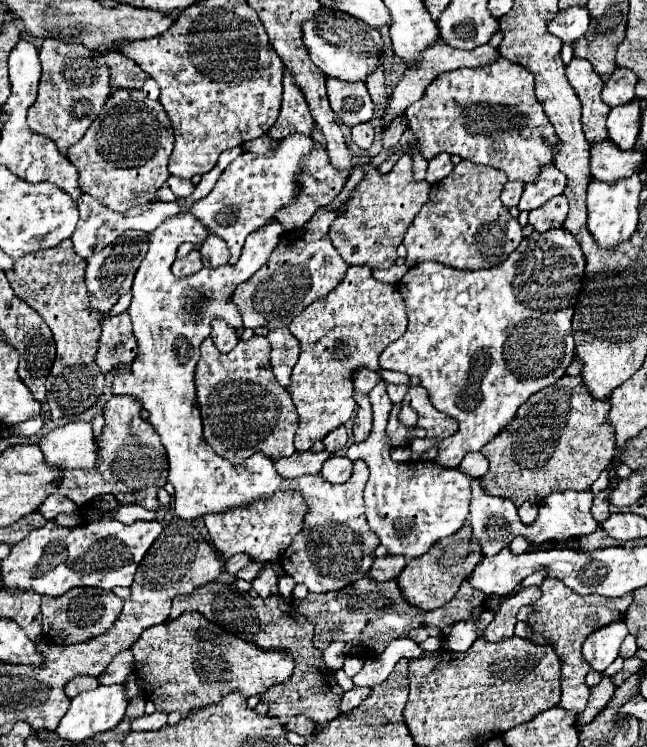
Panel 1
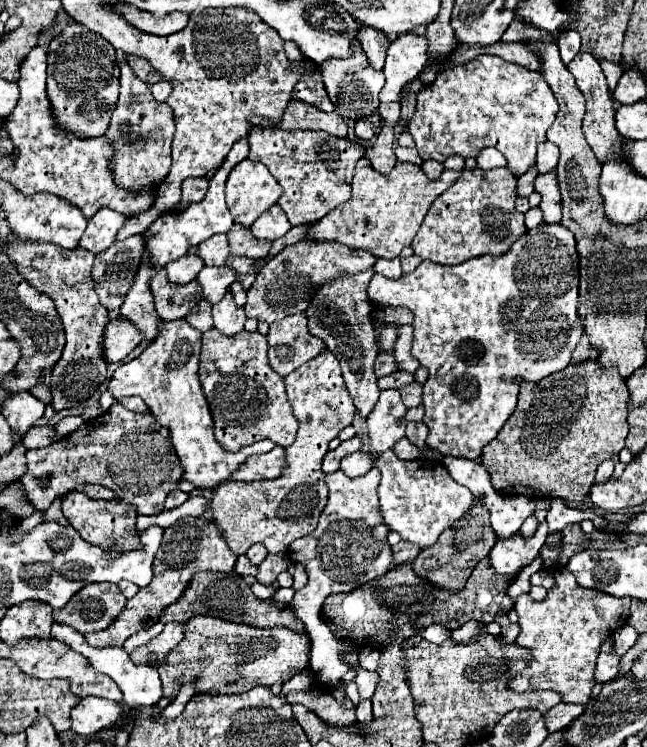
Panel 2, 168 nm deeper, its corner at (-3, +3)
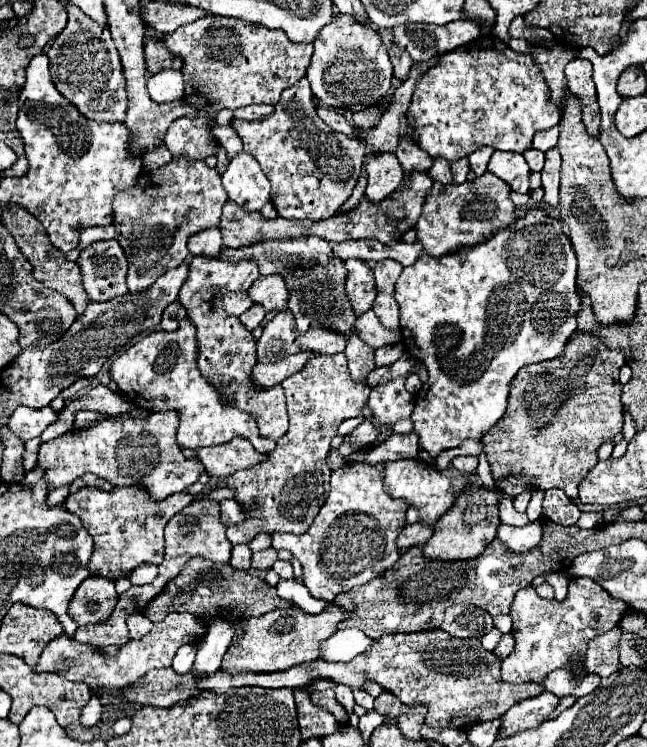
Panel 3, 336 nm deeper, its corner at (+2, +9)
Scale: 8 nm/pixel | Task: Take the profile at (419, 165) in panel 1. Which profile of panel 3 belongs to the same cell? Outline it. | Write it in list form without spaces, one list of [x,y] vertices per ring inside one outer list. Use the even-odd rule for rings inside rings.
[[[434,159],[434,165],[428,171],[428,175],[440,183],[454,183],[452,173],[450,173],[450,161],[446,161],[446,159]]]

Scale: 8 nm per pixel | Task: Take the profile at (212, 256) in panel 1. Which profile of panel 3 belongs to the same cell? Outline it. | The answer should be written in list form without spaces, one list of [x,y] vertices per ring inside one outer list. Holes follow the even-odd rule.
[[[210,227],[210,229],[194,233],[188,239],[188,249],[192,255],[216,257],[222,249],[222,231],[218,227]]]

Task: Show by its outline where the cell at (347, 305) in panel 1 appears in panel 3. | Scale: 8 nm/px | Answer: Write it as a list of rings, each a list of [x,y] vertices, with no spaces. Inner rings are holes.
[[[318,355],[306,363],[306,369],[302,373],[294,373],[294,377],[288,377],[282,381],[282,387],[286,391],[286,405],[288,405],[288,419],[290,427],[282,439],[276,441],[276,449],[270,453],[270,457],[244,471],[236,471],[234,475],[228,477],[228,487],[236,491],[236,501],[242,505],[242,511],[250,517],[250,521],[244,521],[242,525],[232,525],[228,527],[226,535],[230,543],[248,543],[254,539],[254,535],[266,531],[266,533],[294,533],[300,535],[304,533],[312,519],[318,515],[320,507],[328,499],[330,493],[330,469],[326,465],[326,457],[330,447],[330,441],[336,437],[336,431],[342,421],[350,417],[358,417],[362,409],[368,403],[370,395],[370,385],[368,383],[356,383],[350,377],[346,357],[344,355]]]

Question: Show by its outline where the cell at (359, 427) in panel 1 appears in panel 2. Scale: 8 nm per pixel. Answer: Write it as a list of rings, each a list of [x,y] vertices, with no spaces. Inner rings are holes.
[[[371,267],[359,275],[349,275],[331,285],[323,285],[307,307],[309,331],[319,339],[323,339],[323,343],[341,361],[341,373],[345,385],[361,417],[367,417],[373,411],[381,393],[377,387],[377,377],[373,373],[373,361],[379,349],[375,347],[375,331],[371,327],[371,303],[367,297],[367,285],[373,275],[375,269]]]

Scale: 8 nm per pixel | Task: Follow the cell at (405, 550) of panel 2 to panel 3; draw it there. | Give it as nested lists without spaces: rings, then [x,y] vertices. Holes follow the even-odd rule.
[[[424,523],[406,525],[398,537],[398,547],[400,547],[400,551],[406,551],[408,547],[424,545],[432,533],[434,533],[432,525],[424,525]]]

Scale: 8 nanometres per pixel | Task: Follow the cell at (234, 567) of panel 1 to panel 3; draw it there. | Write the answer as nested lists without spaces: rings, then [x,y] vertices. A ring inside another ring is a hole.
[[[258,533],[252,541],[250,541],[250,549],[252,551],[262,551],[272,547],[272,535],[270,533]]]

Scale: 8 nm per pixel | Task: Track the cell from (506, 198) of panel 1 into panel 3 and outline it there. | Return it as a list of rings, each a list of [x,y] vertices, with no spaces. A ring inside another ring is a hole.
[[[528,149],[528,151],[524,153],[524,157],[526,157],[526,163],[530,165],[532,171],[540,171],[540,169],[544,167],[544,153],[542,153],[542,151],[538,151],[538,149]]]

